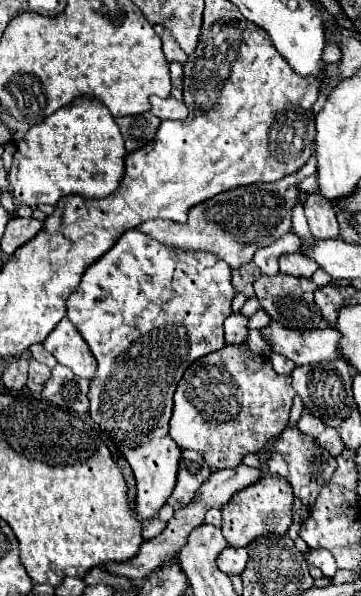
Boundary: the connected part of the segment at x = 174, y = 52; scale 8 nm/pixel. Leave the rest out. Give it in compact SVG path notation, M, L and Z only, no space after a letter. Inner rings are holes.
M156 28L156 32L158 32L158 36L162 38L166 60L168 60L168 62L180 62L180 64L184 64L188 56L184 54L184 50L180 50L178 42L174 40L174 36L172 36L166 28Z

